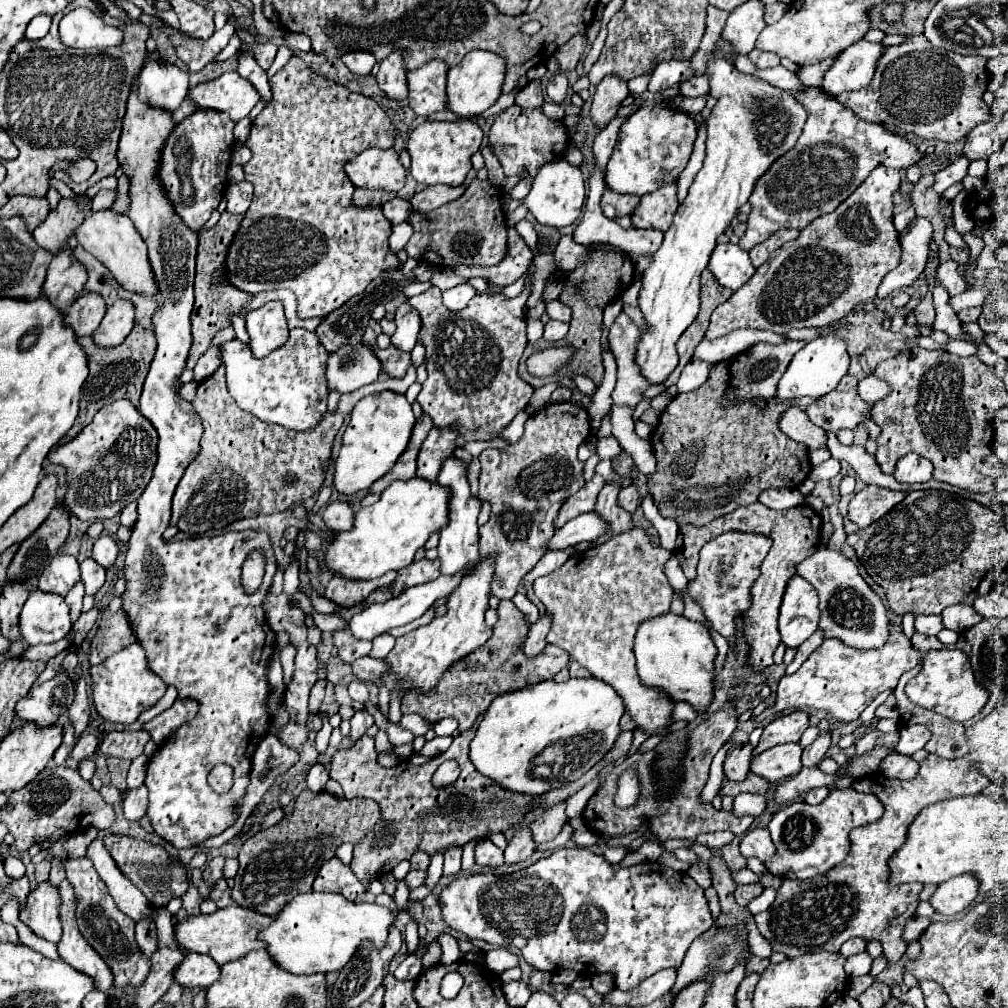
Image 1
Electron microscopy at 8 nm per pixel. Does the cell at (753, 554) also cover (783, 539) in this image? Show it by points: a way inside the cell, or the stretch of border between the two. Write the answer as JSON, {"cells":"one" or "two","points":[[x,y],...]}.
{"cells":"two","points":[[740,530],[743,530],[743,532],[760,532],[771,537],[773,541],[770,552],[762,561],[760,578],[755,582]]}

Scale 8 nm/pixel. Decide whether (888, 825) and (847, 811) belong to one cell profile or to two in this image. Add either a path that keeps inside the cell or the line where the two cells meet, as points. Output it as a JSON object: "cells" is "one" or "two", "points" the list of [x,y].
{"cells":"two","points":[[849,854],[851,853],[850,833],[854,829],[880,821],[885,813],[884,804],[881,804],[880,799],[876,795],[859,792],[853,786]]}

